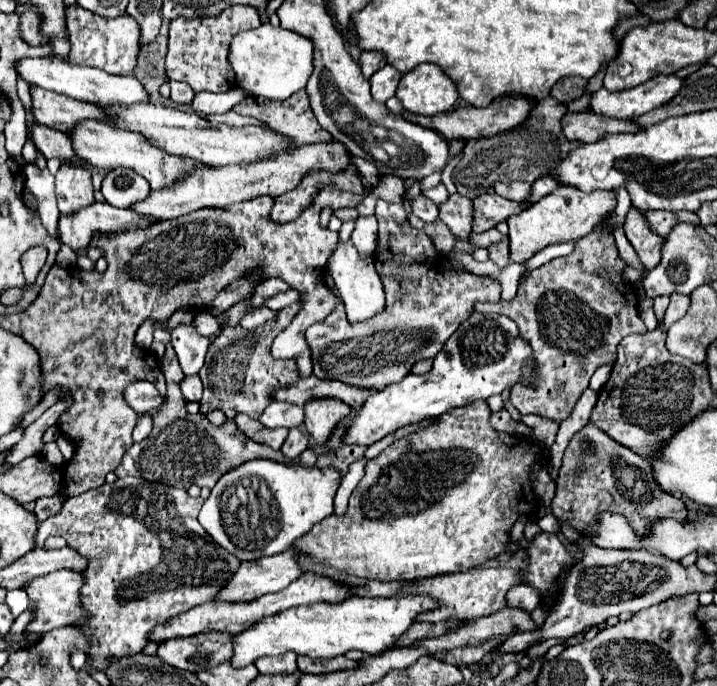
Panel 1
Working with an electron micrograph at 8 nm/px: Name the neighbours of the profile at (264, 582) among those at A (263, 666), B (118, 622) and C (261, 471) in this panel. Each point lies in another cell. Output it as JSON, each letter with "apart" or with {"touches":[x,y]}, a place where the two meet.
{"A":"apart","B":{"touches":[226,581]},"C":{"touches":[266,556]}}

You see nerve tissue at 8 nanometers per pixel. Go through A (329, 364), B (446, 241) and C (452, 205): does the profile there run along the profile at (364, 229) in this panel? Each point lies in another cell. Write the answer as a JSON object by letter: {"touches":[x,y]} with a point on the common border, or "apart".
{"A":{"touches":[376,235]},"B":"apart","C":"apart"}

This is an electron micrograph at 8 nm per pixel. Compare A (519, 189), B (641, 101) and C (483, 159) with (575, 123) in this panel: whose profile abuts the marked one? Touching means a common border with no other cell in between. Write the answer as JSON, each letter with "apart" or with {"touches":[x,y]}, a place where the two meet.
{"A":"apart","B":{"touches":[607,115]},"C":{"touches":[563,132]}}

